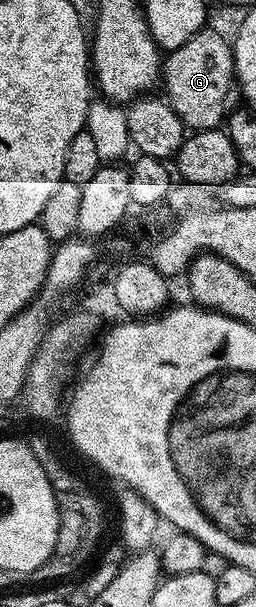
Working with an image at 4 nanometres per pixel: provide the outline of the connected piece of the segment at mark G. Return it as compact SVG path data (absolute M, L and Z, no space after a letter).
M204 27L189 39L189 43L177 49L170 50L161 61L161 89L165 94L165 100L170 109L179 118L180 125L191 131L201 129L218 129L224 124L223 108L227 105L227 96L233 93L233 82L235 81L235 51L233 45L221 39L217 32L210 27Z

